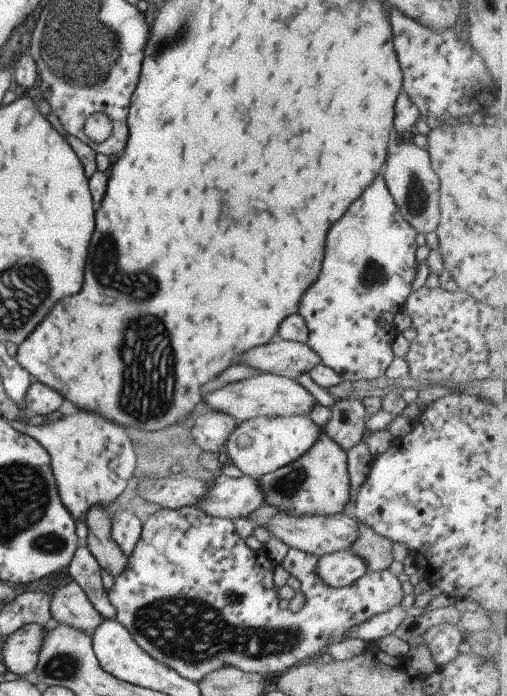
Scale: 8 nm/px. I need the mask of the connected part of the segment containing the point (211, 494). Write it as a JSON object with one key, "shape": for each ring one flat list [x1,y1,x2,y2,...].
{"shape":[[221,474,214,486,200,498,197,507,210,516,232,521,247,518,265,504,262,488,256,478,248,475,230,478]]}

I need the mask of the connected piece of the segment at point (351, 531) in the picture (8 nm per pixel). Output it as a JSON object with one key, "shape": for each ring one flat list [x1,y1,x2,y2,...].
{"shape":[[279,513,262,528,265,528,271,536,276,536,278,540,285,542,289,548,298,548,318,557,348,550,358,538,358,521,346,513,330,514,330,516,320,516,320,514,290,516,290,514]]}

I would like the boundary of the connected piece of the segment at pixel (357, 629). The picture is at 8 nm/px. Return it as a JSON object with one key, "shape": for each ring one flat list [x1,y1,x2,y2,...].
{"shape":[[398,605,396,608,384,612,384,614,378,614,374,618,370,618,370,620,366,620,366,622,350,628,348,634,346,634,346,638,361,638,366,643,376,642,380,638,392,635,396,628,402,624,402,620,413,612,413,609,407,611,406,608]]}

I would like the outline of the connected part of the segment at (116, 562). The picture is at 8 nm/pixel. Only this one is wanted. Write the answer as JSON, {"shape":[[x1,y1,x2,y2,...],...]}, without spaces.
{"shape":[[94,506,86,514,88,526,87,546,94,555,102,570,112,576,120,576,130,561,130,558,120,550,110,534,112,517,110,511,102,506]]}

